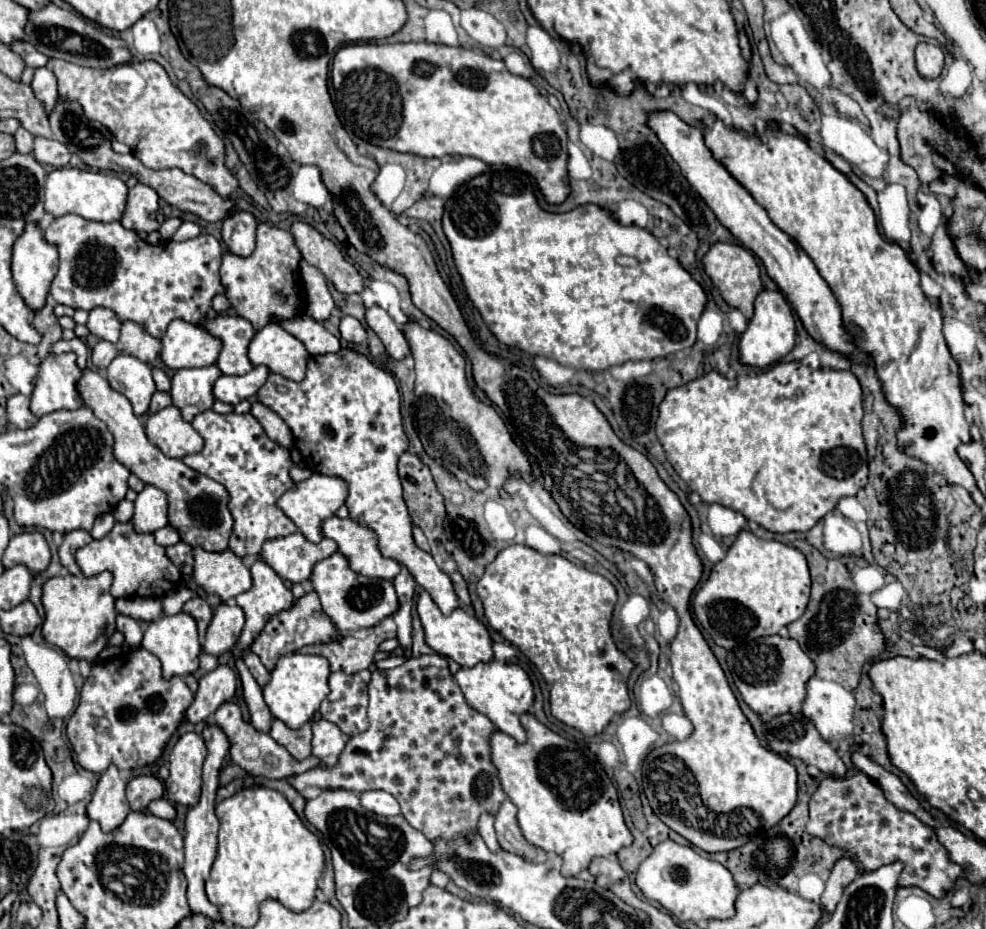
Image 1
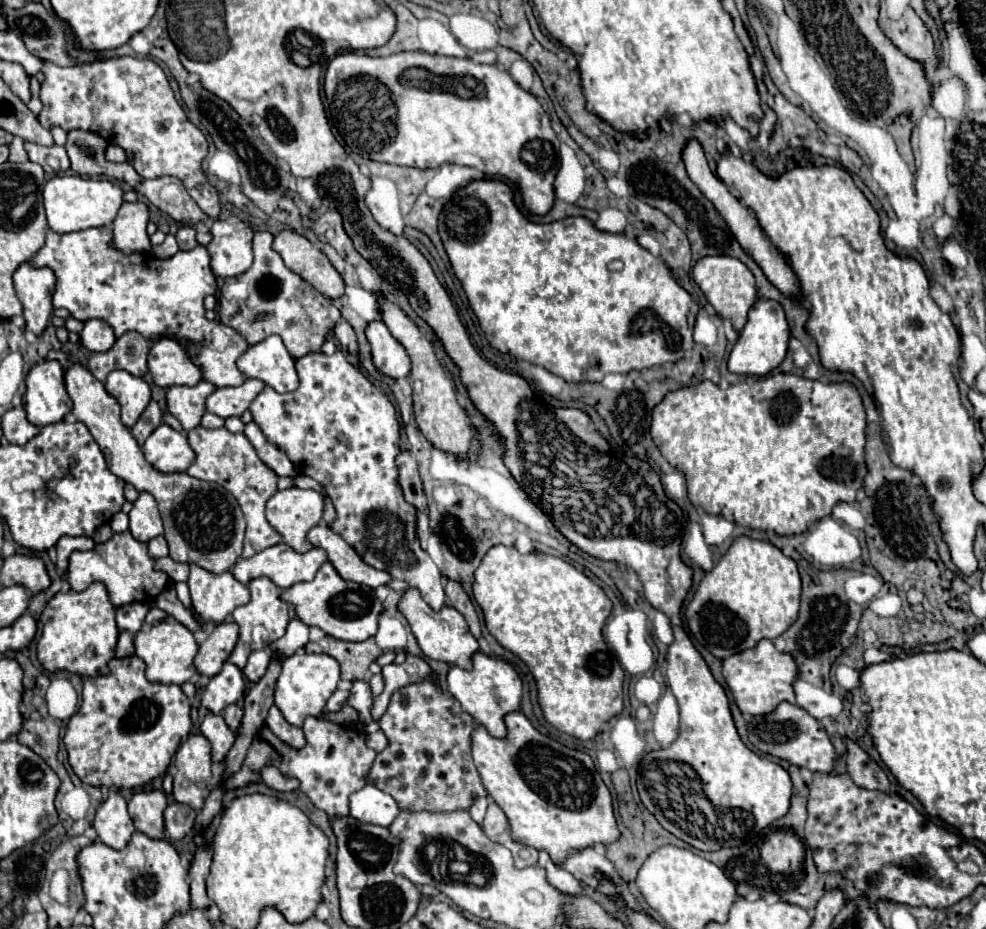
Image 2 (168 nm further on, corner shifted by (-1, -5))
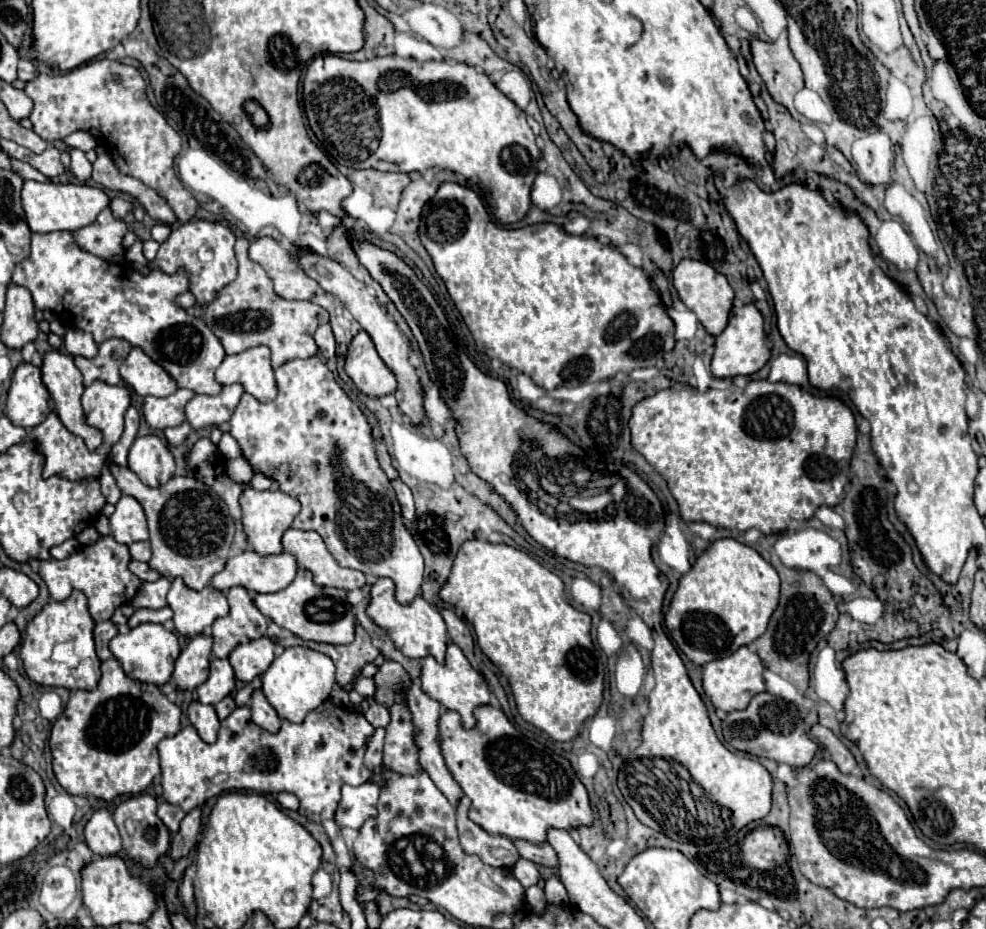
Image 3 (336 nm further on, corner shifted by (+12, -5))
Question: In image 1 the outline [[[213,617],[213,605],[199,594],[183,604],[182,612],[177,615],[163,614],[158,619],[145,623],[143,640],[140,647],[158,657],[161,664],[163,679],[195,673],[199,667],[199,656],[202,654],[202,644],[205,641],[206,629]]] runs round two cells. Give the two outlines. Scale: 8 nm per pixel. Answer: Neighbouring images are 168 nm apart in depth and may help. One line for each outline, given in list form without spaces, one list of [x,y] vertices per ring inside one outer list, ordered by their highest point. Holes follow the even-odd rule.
[[[199,594],[193,596],[192,599],[186,601],[183,604],[182,612],[191,615],[195,619],[198,630],[198,639],[200,643],[204,643],[206,629],[209,627],[209,623],[213,617],[213,605],[206,601],[205,596]]]
[[[184,612],[177,615],[163,614],[158,619],[145,623],[143,640],[140,647],[158,657],[163,679],[195,673],[199,667],[199,656],[202,654],[202,643],[198,639],[195,619]]]

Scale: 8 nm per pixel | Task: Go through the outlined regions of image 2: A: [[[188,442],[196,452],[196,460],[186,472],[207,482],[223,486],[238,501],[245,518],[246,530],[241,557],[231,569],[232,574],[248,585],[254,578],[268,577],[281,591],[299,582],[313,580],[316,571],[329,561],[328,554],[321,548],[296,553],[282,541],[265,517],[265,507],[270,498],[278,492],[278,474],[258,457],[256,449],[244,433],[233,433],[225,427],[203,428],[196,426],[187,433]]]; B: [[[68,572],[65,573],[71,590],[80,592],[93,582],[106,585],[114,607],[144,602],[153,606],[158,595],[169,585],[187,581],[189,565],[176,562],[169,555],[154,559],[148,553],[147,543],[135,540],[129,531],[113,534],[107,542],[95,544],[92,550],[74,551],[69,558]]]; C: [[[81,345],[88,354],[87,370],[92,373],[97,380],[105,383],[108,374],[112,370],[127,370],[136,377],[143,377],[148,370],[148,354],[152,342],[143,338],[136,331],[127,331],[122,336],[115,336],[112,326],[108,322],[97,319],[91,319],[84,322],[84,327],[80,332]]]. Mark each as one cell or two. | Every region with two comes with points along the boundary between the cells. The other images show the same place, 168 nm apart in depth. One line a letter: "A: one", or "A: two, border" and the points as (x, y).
A: two, border (282, 542), (264, 547), (250, 557), (240, 558)
B: two, border (156, 559), (154, 565), (161, 569), (172, 583)
C: two, border (117, 337), (108, 349), (90, 353)

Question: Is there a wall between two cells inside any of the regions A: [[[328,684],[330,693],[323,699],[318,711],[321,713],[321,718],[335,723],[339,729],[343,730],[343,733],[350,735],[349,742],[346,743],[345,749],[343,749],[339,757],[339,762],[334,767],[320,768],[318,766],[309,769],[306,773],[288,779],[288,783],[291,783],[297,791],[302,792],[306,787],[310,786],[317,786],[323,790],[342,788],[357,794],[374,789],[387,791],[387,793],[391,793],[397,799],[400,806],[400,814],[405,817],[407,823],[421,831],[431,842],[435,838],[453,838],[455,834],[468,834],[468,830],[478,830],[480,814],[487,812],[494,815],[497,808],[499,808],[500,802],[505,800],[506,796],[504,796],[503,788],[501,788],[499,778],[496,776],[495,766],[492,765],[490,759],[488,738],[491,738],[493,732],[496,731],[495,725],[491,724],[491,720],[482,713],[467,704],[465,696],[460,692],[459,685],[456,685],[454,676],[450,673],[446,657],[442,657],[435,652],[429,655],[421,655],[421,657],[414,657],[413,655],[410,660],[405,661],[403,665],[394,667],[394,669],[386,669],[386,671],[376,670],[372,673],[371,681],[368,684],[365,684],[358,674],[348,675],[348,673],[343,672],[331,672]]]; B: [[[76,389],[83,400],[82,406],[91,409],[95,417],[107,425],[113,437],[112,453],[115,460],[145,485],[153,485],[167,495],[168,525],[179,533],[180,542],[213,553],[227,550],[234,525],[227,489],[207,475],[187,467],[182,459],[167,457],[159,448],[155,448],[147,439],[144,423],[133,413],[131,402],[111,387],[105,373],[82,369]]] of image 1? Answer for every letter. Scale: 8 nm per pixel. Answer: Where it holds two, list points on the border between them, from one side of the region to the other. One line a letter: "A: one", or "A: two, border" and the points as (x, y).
A: two, border (368, 684), (366, 714), (369, 725), (365, 731), (350, 737)
B: one

